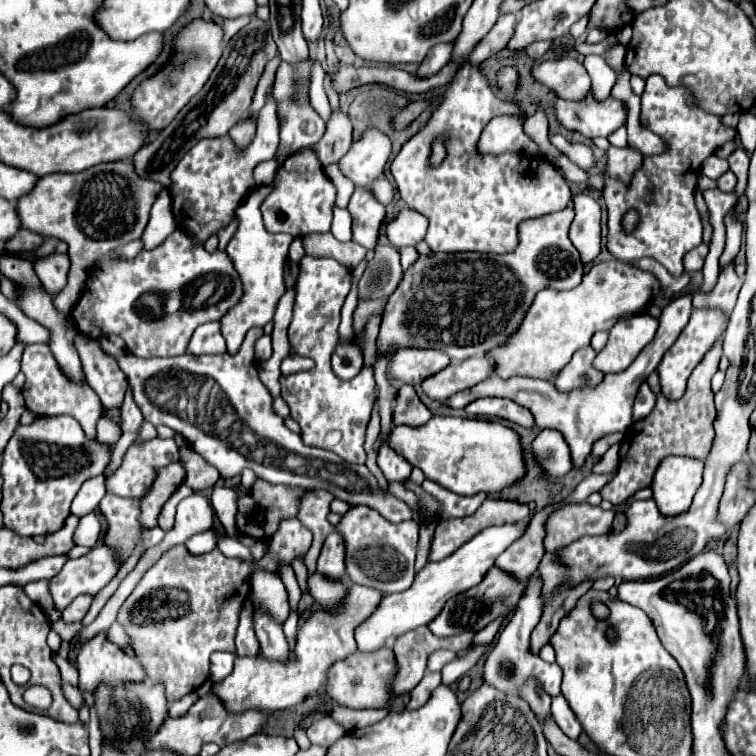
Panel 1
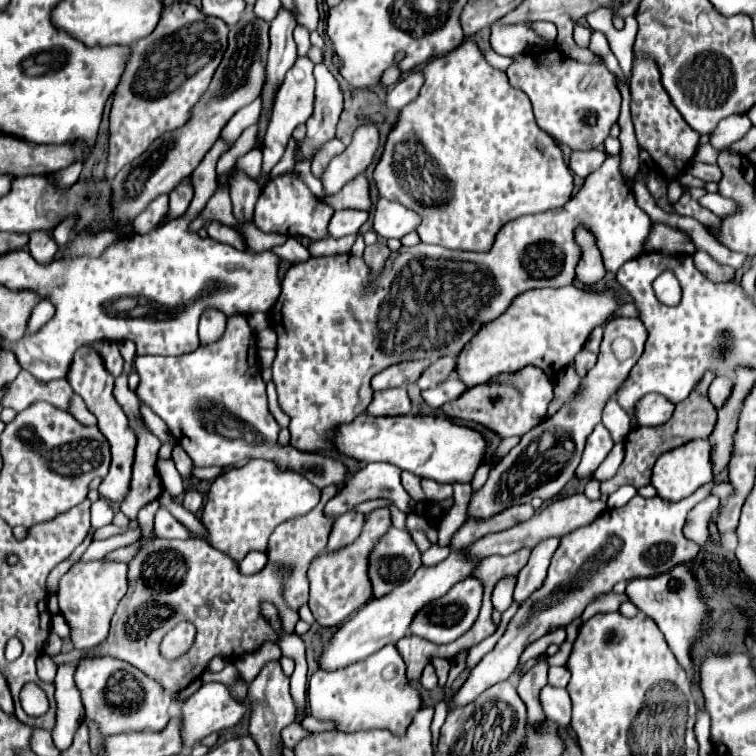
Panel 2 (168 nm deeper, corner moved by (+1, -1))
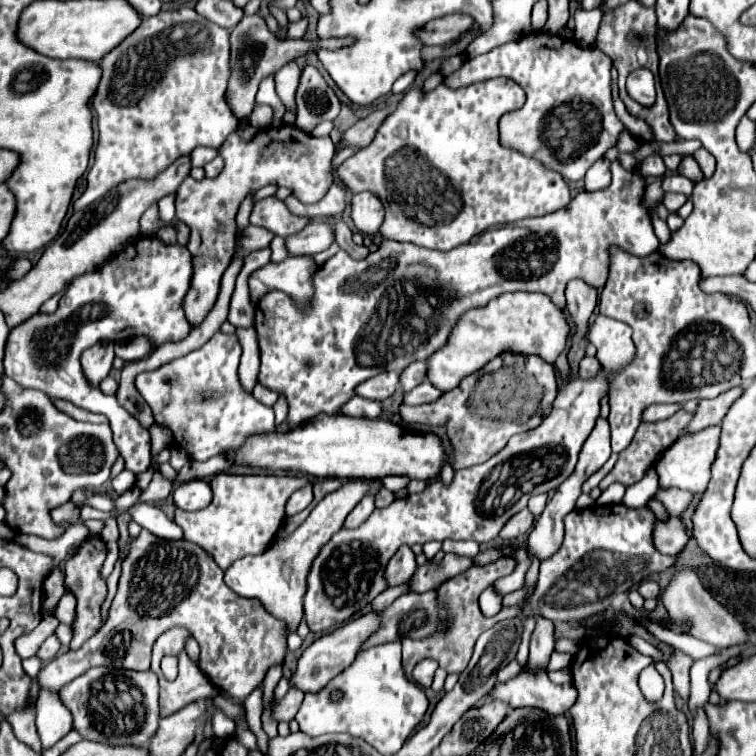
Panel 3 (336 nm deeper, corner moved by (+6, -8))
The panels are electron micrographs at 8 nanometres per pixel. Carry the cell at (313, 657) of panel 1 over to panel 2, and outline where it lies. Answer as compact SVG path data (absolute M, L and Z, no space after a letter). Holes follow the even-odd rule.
M220 682L202 684L202 688L196 690L196 692L182 704L182 738L184 738L184 748L190 750L194 744L198 744L198 742L200 742L202 738L206 738L208 734L236 726L248 710L250 710L248 698L244 698L244 700L234 698L228 686L224 686L224 684L220 684Z

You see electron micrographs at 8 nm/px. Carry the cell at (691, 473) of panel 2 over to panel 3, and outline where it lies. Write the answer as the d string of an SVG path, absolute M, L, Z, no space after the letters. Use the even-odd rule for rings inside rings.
M719 425L707 427L699 433L693 435L685 435L683 439L677 439L661 457L661 461L657 463L657 473L659 473L659 485L661 487L677 487L683 491L691 491L691 493L703 493L709 477L711 477L711 465L715 461L715 451L719 447Z

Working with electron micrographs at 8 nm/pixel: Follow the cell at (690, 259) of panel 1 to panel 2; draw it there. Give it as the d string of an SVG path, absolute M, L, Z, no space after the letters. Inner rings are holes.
M698 250L698 252L692 256L692 260L694 260L696 268L698 268L708 280L712 280L712 282L726 282L726 280L730 280L730 278L734 276L734 270L732 270L732 268L716 264L716 262L712 260L712 256L706 254L706 252L700 252L700 250Z

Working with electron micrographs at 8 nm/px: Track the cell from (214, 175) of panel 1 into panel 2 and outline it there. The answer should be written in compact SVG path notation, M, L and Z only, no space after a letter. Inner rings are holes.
M282 8L270 24L268 68L266 68L264 88L260 92L262 114L260 114L260 120L256 124L258 126L258 142L256 142L258 148L264 146L264 132L266 132L266 126L268 126L268 114L270 114L270 108L274 104L276 92L278 92L288 68L292 68L292 64L296 62L296 44L294 44L294 38L292 38L294 28L296 28L294 16L286 8Z

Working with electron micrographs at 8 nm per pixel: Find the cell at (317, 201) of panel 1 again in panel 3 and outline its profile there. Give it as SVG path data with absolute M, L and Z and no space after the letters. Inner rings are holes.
M265 197L255 203L251 211L251 225L265 227L273 231L279 237L293 235L301 231L309 221L305 217L295 217L281 199L277 197Z

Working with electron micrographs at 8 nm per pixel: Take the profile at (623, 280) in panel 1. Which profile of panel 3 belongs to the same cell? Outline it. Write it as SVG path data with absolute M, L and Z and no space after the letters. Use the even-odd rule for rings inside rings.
M527 291L503 293L499 299L487 303L487 307L467 311L467 315L455 323L451 329L451 339L447 339L449 343L427 359L427 379L439 391L451 391L465 375L481 369L487 361L507 349L523 355L535 353L547 363L555 363L559 353L565 349L567 339L569 323L563 311L557 309L547 295Z

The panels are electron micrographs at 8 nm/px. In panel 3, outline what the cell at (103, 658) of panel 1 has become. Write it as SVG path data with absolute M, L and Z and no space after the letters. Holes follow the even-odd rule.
M93 667L87 673L83 673L81 677L73 679L71 683L67 683L59 691L59 699L71 711L73 729L77 733L81 733L83 739L99 741L99 743L107 743L107 745L143 747L143 745L147 745L147 741L157 731L159 719L161 719L159 717L159 703L157 703L157 699L159 699L159 681L157 681L157 675L151 669L147 669L147 671L125 669L125 677L123 677L121 673L117 673L111 667Z

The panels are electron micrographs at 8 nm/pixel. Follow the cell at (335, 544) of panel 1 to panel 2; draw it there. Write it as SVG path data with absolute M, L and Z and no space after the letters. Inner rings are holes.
M350 512L350 514L336 518L332 532L330 532L330 538L328 538L328 544L326 544L326 550L336 552L342 546L352 544L352 540L356 540L356 536L360 536L362 526L364 526L364 514Z

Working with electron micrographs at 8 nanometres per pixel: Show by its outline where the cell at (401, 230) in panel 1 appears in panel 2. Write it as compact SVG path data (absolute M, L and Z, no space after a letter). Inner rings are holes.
M378 198L376 212L374 212L374 230L378 236L390 238L404 238L406 234L414 232L420 224L420 214L404 208L402 204Z

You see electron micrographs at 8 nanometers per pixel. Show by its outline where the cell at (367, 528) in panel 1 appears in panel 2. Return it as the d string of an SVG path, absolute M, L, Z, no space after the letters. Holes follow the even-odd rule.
M390 528L372 548L368 558L368 576L372 584L372 596L380 598L392 592L392 588L404 584L416 568L422 566L420 550L406 530Z

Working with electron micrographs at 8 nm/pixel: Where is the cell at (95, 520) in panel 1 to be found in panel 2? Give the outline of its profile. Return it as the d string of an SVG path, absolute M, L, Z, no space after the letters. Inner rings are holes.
M100 498L98 502L92 504L92 528L102 528L106 524L110 524L114 518L114 512L108 504L108 500Z

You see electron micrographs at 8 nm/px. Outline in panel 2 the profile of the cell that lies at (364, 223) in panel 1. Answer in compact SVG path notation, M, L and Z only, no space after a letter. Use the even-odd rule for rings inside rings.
M346 208L346 210L336 210L328 232L334 238L342 238L342 236L350 236L350 234L358 234L360 226L368 220L368 212L366 210L356 210L356 208Z

